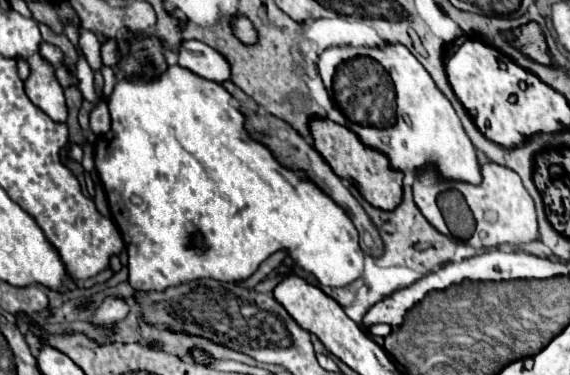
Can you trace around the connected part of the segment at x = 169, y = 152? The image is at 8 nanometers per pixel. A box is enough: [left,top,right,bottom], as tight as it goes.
[93,65,365,293]

